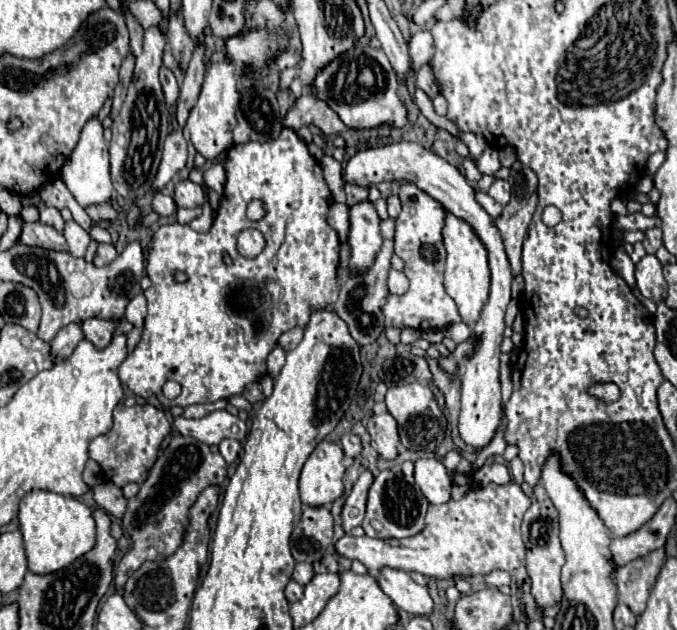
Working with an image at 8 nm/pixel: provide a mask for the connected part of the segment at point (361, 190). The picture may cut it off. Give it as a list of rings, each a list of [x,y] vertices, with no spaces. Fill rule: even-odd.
[[[345,184],[345,193],[346,193],[346,204],[351,207],[354,204],[360,204],[368,198],[368,188],[364,186],[358,186],[358,184]]]

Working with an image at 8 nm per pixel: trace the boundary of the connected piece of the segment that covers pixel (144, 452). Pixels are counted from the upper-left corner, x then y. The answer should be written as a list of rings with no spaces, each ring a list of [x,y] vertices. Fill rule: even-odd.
[[[118,404],[114,410],[114,426],[110,428],[110,432],[90,442],[90,458],[100,464],[104,478],[114,482],[116,486],[126,486],[130,482],[142,484],[148,476],[148,470],[156,462],[160,444],[168,432],[170,422],[164,410],[154,408],[150,404],[146,406],[136,404],[134,408]]]

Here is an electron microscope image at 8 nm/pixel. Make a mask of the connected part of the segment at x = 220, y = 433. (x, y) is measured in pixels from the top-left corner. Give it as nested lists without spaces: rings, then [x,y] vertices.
[[[216,410],[204,418],[188,420],[188,418],[174,418],[174,426],[182,436],[192,436],[208,446],[220,444],[224,438],[244,440],[246,424],[238,418],[228,414],[226,410]]]

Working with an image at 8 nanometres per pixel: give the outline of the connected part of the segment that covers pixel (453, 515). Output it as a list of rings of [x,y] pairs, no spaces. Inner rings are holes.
[[[510,480],[504,486],[488,484],[470,488],[462,500],[448,500],[446,504],[432,504],[426,514],[426,526],[422,532],[410,538],[354,538],[344,536],[334,546],[336,552],[360,560],[372,576],[378,576],[380,568],[398,568],[406,572],[420,572],[426,578],[452,580],[458,576],[490,574],[492,570],[512,572],[524,566],[526,546],[522,542],[520,524],[524,512],[530,508],[530,496]]]

